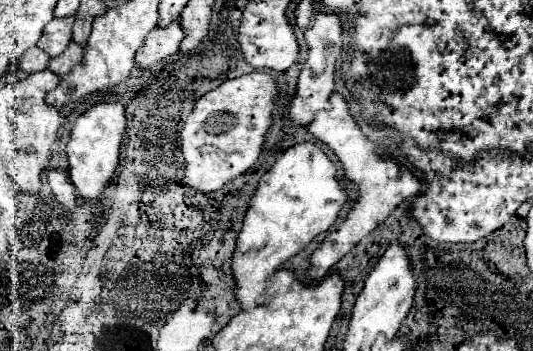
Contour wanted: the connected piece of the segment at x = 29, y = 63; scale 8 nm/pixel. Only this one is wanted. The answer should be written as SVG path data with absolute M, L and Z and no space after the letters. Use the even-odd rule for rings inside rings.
M32 46L30 50L26 50L22 54L22 58L24 60L18 60L18 66L28 74L38 72L38 70L46 70L48 68L48 60L50 60L50 56L44 50L40 50L38 46Z

